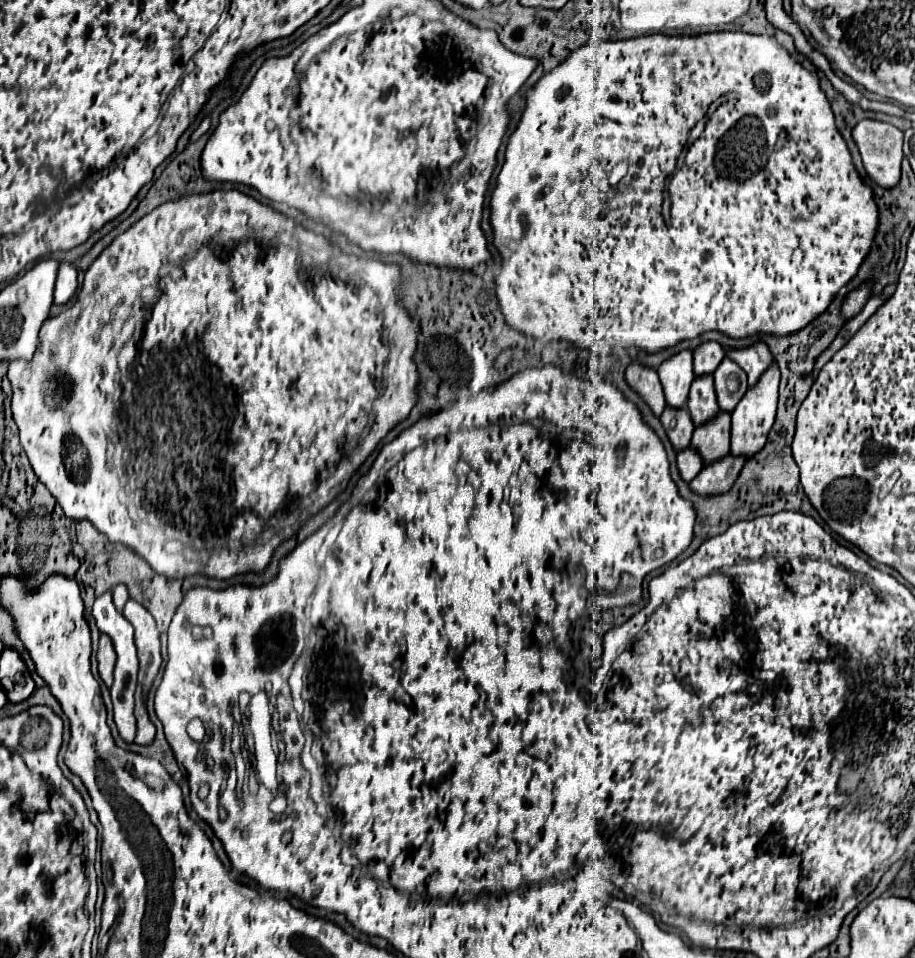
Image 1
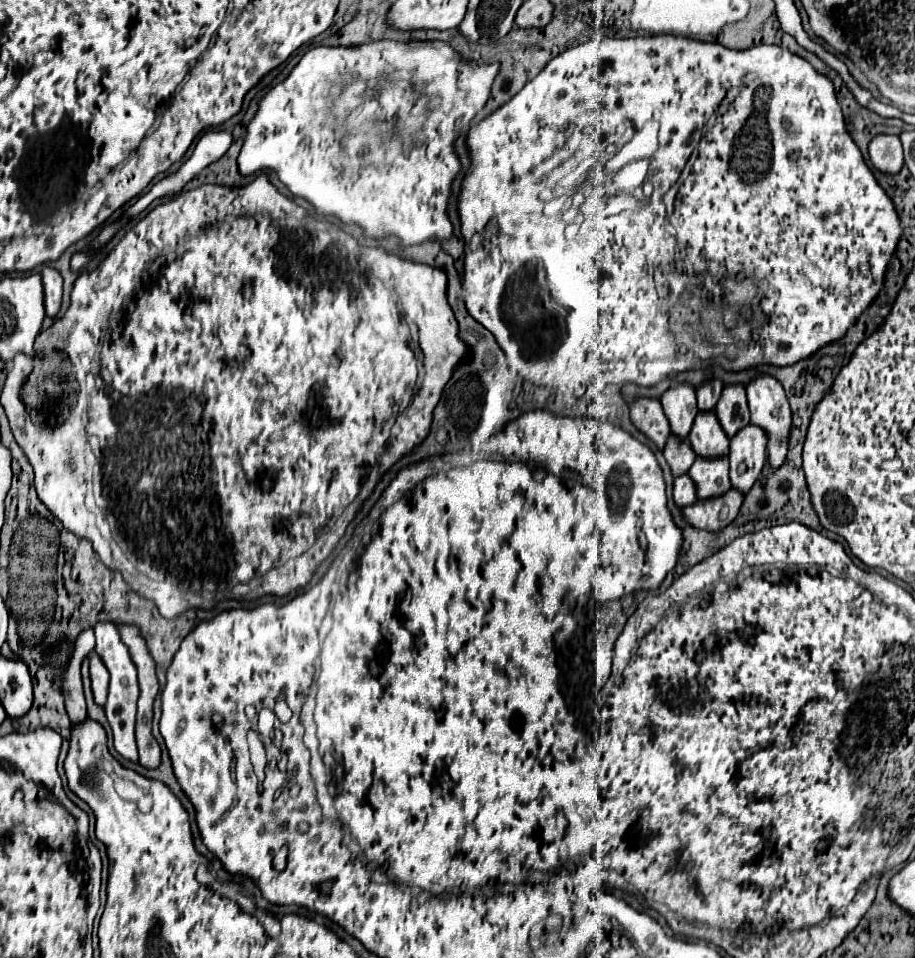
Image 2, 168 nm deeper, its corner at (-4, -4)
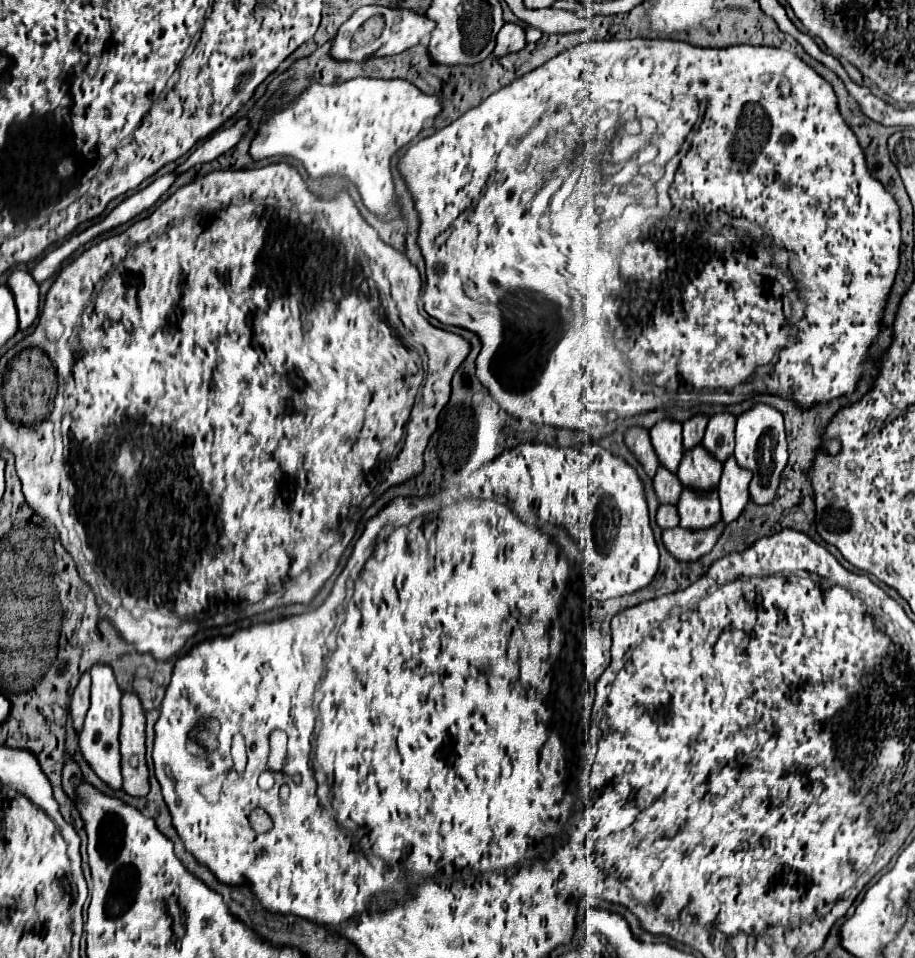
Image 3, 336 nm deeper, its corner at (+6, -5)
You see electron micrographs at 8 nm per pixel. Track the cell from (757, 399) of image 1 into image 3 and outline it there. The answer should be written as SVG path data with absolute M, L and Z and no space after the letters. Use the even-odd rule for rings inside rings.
M729 458L723 464L723 476L717 488L721 498L721 522L729 524L739 518L741 510L745 510L749 502L749 482L751 482L751 472L741 470L735 458Z

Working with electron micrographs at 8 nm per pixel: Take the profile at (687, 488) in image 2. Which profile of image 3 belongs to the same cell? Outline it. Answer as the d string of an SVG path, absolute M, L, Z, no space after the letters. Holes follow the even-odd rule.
M659 506L659 510L657 510L657 524L659 524L661 530L677 526L679 524L677 508L675 506Z

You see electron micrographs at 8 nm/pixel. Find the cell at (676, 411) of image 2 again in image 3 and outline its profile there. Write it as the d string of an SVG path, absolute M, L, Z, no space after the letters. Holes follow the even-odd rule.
M671 420L657 422L651 428L649 436L651 436L651 442L653 442L653 450L659 458L659 464L665 466L667 470L673 470L673 474L677 474L677 466L679 466L681 454L683 454L681 424L671 422Z

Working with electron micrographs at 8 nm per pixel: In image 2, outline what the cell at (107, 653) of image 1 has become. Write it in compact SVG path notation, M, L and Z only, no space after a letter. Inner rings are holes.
M91 653L91 687L95 701L99 705L105 705L107 701L107 685L109 685L109 673L107 667L103 667L103 659L97 653Z

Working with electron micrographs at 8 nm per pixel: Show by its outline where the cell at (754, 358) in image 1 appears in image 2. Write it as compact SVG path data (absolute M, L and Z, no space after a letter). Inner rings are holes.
M769 373L757 375L747 385L751 423L761 425L769 433L769 465L777 469L787 455L787 437L791 429L791 409L783 393L783 385Z

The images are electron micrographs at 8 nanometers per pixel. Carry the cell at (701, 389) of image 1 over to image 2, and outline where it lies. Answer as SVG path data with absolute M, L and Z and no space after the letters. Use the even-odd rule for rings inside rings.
M715 411L697 413L689 433L689 443L695 449L695 453L701 457L719 457L729 453L727 433L723 433L723 427L719 425Z

